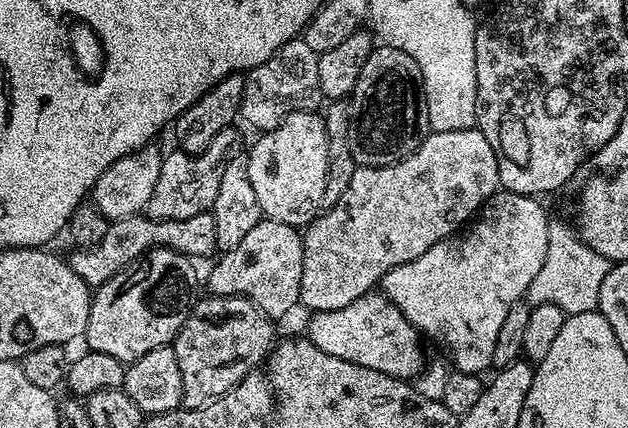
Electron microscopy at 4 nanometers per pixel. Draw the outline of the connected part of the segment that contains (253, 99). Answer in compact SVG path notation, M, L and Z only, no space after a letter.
M298 38L287 41L267 62L248 69L244 73L240 119L256 130L268 130L279 126L292 112L312 109L321 96L318 55L304 38Z

